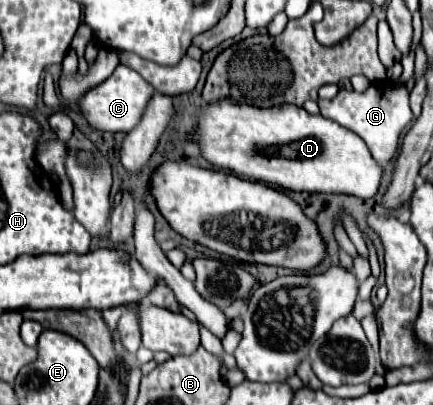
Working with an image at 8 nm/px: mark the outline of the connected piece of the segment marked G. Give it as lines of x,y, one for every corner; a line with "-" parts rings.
383,81
379,85
371,83
371,87
365,93
339,89
339,93
333,99
317,99
317,105
325,119
331,119
331,121
343,125
345,129
353,131
355,135
359,135
365,141
365,145
369,147
371,157
377,163
385,165
385,163
393,161
393,157
399,149
401,135
413,121
407,97
409,97
409,93
405,87
397,87
397,85
391,85
391,81

